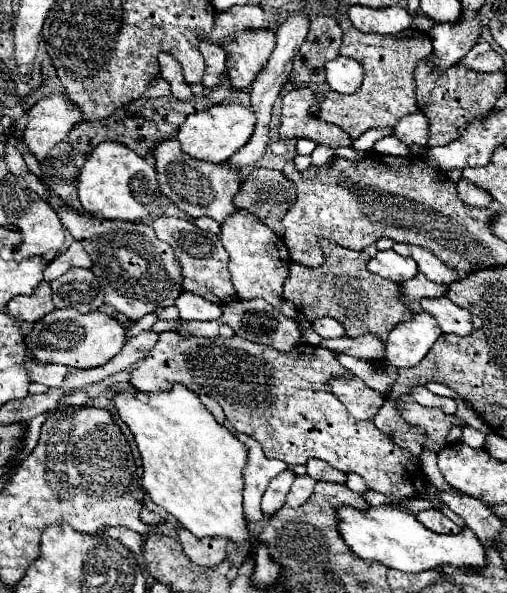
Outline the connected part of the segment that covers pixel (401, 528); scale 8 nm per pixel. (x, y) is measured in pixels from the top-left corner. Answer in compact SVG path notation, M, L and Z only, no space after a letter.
M342 506L338 510L338 520L338 530L354 554L364 560L378 560L384 566L400 572L418 574L440 566L454 566L458 570L482 570L486 566L484 546L476 534L468 530L468 526L462 526L458 534L436 534L424 528L424 524L420 524L414 514L388 506L370 506L364 512L352 506Z

